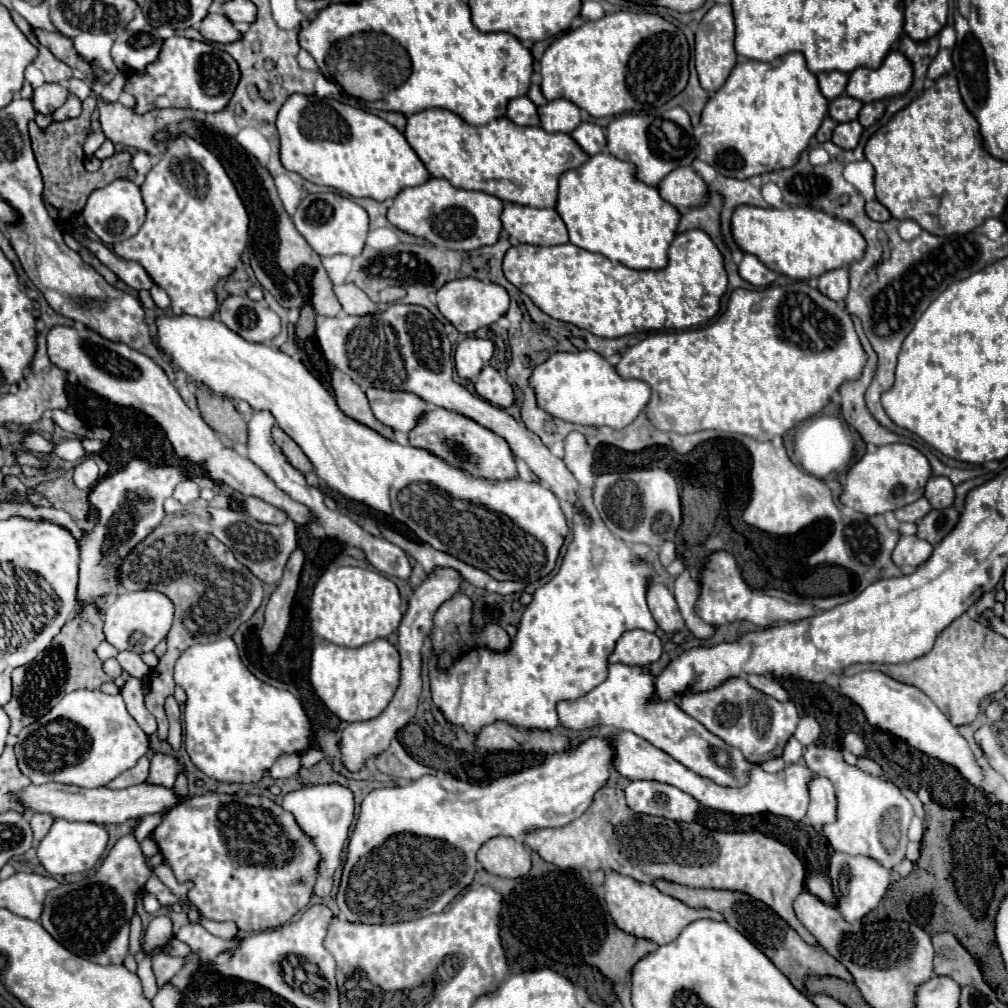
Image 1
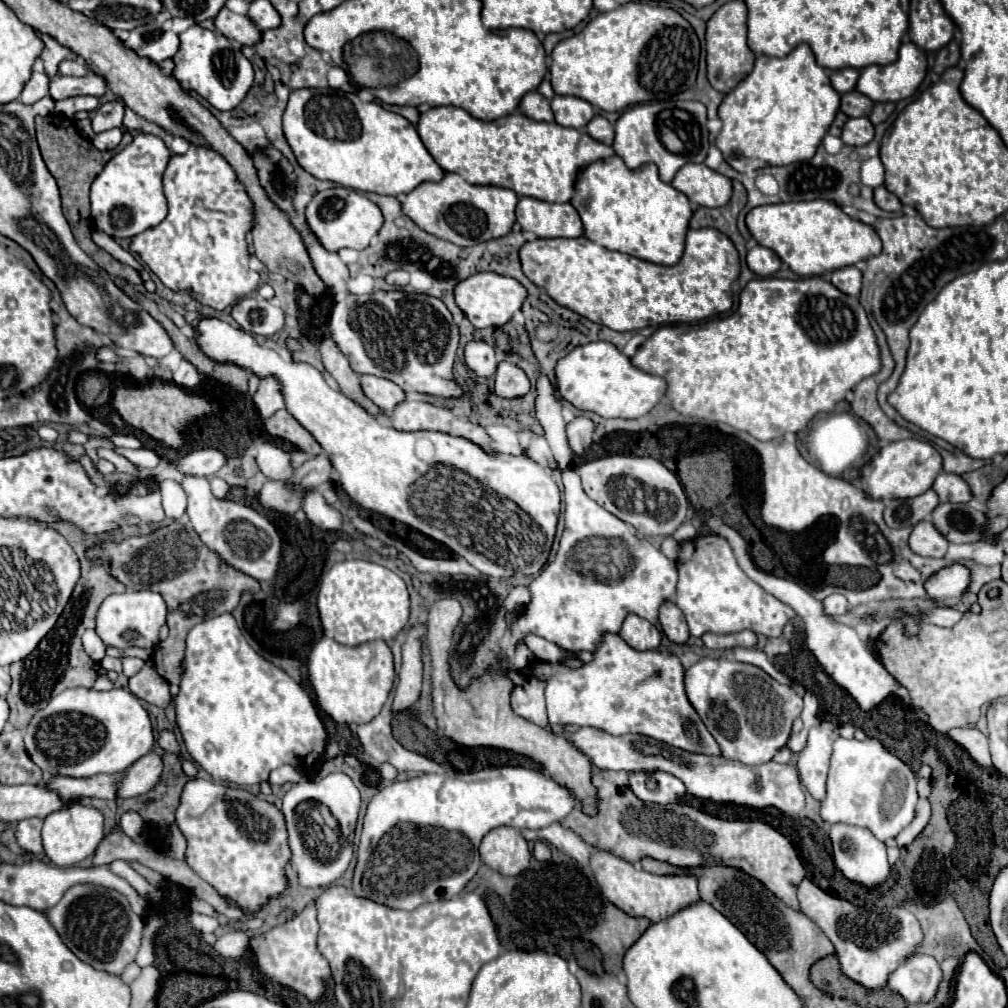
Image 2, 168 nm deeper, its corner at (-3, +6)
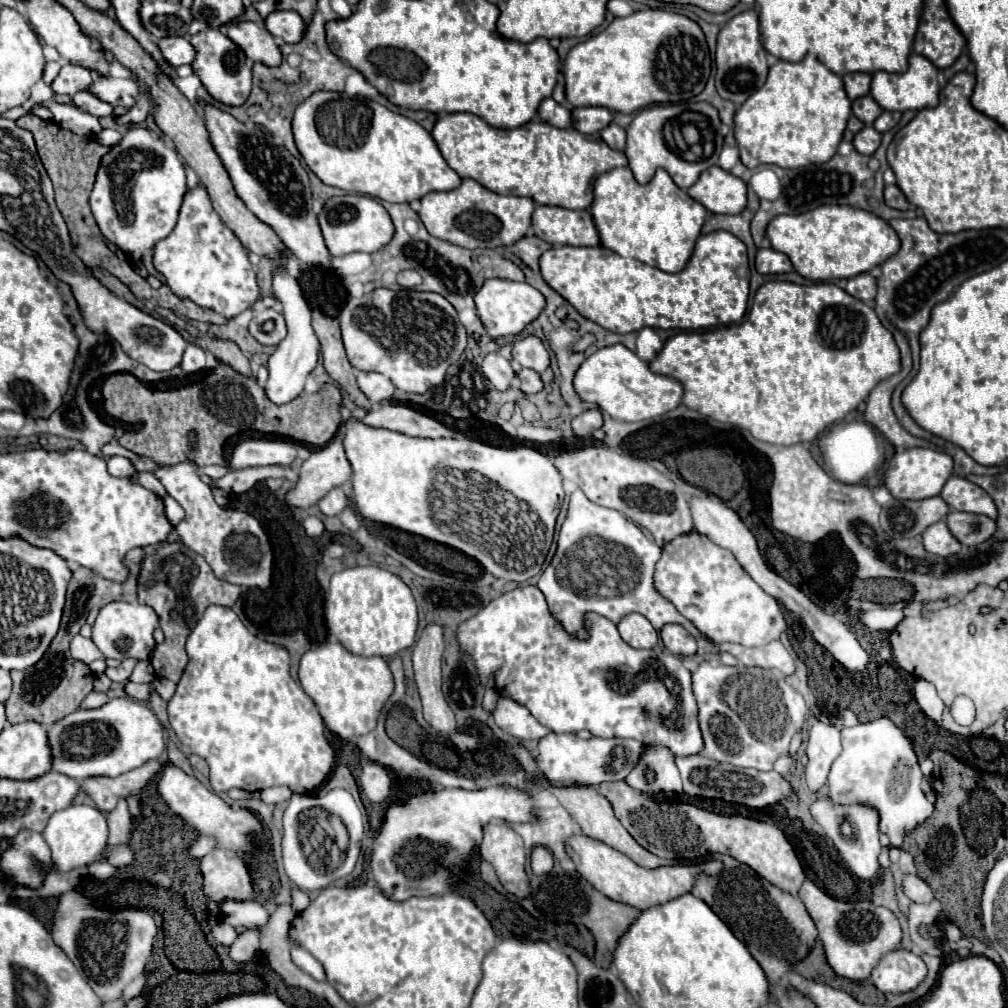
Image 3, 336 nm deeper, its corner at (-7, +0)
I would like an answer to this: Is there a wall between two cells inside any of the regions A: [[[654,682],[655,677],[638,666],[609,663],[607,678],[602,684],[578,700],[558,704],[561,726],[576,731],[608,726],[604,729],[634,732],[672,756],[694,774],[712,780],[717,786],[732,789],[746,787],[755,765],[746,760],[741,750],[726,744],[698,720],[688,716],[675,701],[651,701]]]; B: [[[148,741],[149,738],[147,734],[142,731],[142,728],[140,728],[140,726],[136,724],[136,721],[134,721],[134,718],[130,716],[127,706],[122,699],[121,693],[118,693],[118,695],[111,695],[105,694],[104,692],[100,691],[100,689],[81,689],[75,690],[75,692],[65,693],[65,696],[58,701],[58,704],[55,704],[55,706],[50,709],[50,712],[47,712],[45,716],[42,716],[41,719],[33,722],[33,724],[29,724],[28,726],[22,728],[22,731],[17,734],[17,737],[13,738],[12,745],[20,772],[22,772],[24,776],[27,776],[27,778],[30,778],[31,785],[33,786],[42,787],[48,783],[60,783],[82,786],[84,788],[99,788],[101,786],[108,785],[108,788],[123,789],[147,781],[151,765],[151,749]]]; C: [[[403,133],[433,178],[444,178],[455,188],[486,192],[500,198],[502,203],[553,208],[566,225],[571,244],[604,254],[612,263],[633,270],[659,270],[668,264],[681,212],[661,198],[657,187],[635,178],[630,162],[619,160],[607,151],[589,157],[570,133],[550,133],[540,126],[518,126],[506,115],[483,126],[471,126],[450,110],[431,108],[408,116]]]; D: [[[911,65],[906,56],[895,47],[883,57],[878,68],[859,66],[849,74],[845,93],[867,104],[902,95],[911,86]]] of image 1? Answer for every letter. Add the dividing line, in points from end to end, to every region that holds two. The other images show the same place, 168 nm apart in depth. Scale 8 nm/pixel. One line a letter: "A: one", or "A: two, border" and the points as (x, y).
A: one
B: two, border (149, 755), (144, 755), (132, 767), (114, 777), (108, 784)
C: two, border (588, 156), (580, 165), (568, 169), (558, 178), (555, 208)
D: one

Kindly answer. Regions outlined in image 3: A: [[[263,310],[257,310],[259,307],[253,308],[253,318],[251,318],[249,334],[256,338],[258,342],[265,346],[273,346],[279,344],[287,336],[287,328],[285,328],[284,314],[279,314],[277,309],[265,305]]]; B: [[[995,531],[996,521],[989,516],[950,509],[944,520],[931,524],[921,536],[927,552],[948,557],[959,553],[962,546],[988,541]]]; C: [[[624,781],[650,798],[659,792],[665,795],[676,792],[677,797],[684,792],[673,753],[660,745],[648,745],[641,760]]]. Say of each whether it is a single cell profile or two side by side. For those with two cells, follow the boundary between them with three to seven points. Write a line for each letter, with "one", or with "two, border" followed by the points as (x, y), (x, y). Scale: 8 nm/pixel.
A: one
B: two, border (944, 520), (948, 531), (962, 545)
C: one

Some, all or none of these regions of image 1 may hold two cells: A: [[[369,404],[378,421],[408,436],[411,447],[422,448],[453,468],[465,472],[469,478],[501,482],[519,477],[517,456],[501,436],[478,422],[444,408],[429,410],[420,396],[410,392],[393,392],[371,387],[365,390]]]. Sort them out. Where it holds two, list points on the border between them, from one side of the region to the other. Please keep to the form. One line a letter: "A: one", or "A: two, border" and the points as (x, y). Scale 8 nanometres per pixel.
A: two, border (429, 410), (417, 423), (406, 434)

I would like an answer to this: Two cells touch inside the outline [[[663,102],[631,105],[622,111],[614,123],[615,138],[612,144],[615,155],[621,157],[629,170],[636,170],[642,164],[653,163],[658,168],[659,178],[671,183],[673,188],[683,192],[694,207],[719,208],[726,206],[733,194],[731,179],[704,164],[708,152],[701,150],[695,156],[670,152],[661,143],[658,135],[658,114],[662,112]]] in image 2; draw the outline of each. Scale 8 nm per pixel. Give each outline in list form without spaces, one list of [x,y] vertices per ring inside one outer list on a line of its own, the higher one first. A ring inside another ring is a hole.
[[[652,102],[631,105],[628,109],[624,109],[617,122],[614,123],[615,138],[612,147],[615,155],[623,159],[629,170],[636,170],[642,164],[653,163],[658,168],[659,178],[663,182],[670,183],[685,164],[704,163],[708,152],[701,150],[695,156],[687,156],[687,154],[676,154],[667,150],[661,143],[658,126],[655,127],[655,122],[658,124],[658,114],[662,112],[663,107],[663,102]]]
[[[704,163],[685,164],[670,183],[683,192],[694,207],[726,206],[733,194],[731,179]]]

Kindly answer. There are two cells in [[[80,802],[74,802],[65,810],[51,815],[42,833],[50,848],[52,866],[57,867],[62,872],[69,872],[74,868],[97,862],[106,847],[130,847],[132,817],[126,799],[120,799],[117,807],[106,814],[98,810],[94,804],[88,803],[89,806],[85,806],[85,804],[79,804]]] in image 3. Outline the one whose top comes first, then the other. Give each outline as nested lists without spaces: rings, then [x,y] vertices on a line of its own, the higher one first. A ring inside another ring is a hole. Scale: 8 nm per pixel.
[[[120,799],[117,807],[105,815],[108,825],[107,847],[130,847],[132,817],[130,816],[126,799]]]
[[[81,801],[72,803],[71,806],[55,812],[49,818],[43,838],[49,846],[52,855],[52,866],[62,872],[69,872],[74,868],[80,868],[97,862],[107,847],[108,825],[106,815],[98,810],[94,804],[79,804]]]

